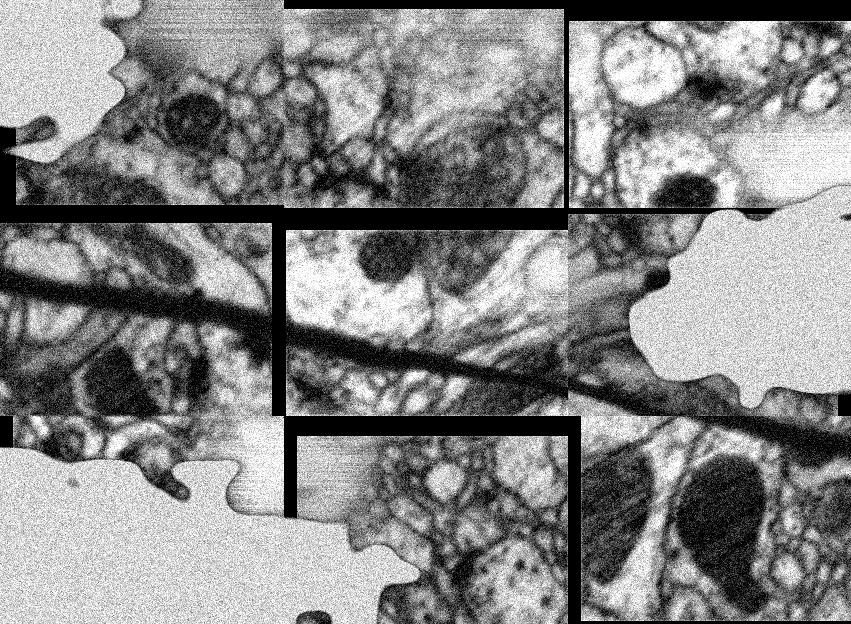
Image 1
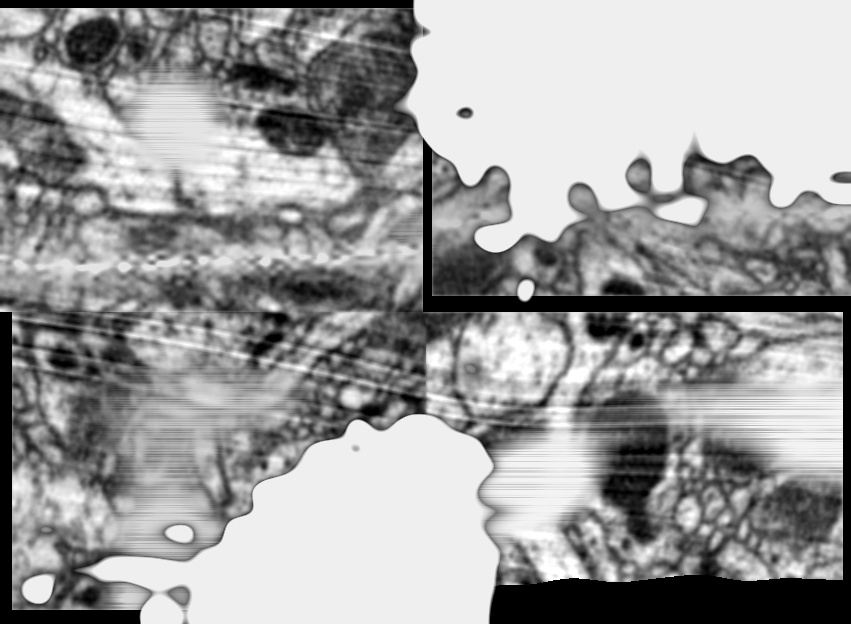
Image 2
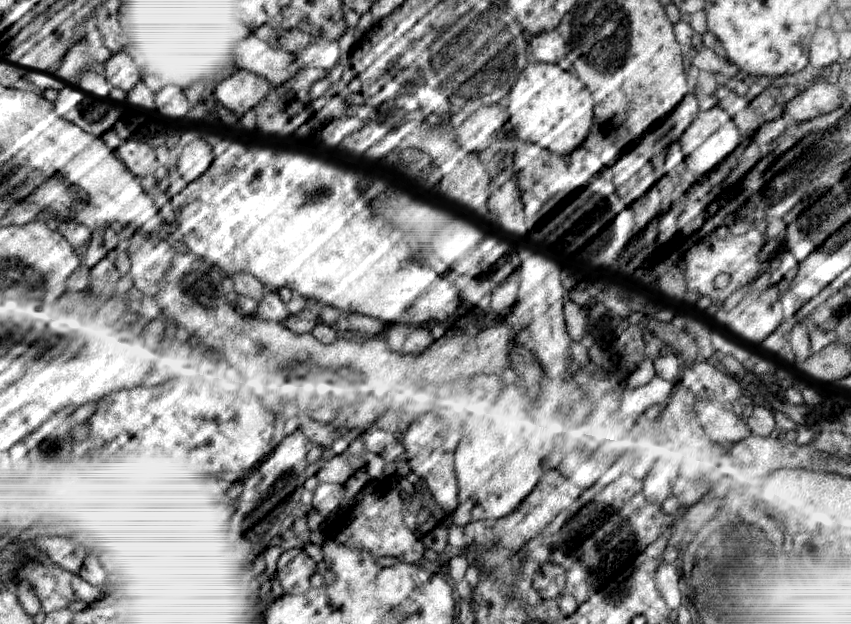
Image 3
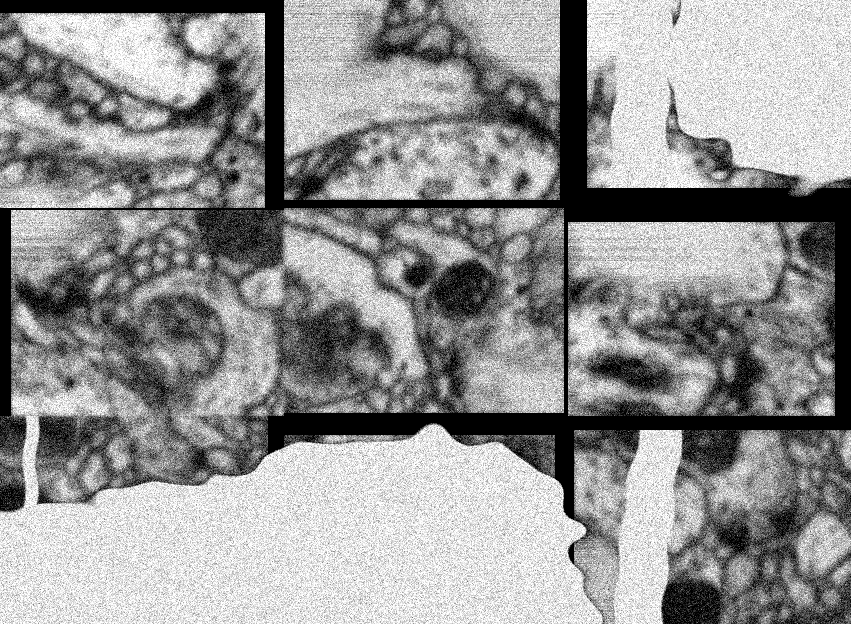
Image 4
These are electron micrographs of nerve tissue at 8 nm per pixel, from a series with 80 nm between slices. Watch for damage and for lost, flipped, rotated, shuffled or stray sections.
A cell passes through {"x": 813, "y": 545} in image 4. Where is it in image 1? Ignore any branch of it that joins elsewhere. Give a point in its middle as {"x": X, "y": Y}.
{"x": 816, "y": 94}

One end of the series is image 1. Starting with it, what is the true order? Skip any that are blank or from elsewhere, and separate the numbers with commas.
1, 2, 3, 4

